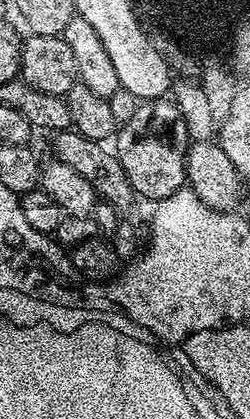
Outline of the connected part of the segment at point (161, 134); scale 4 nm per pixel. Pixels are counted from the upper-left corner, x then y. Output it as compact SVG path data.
M168 98L144 100L115 137L115 156L136 196L151 203L172 196L186 184L187 148L191 140L179 108Z

